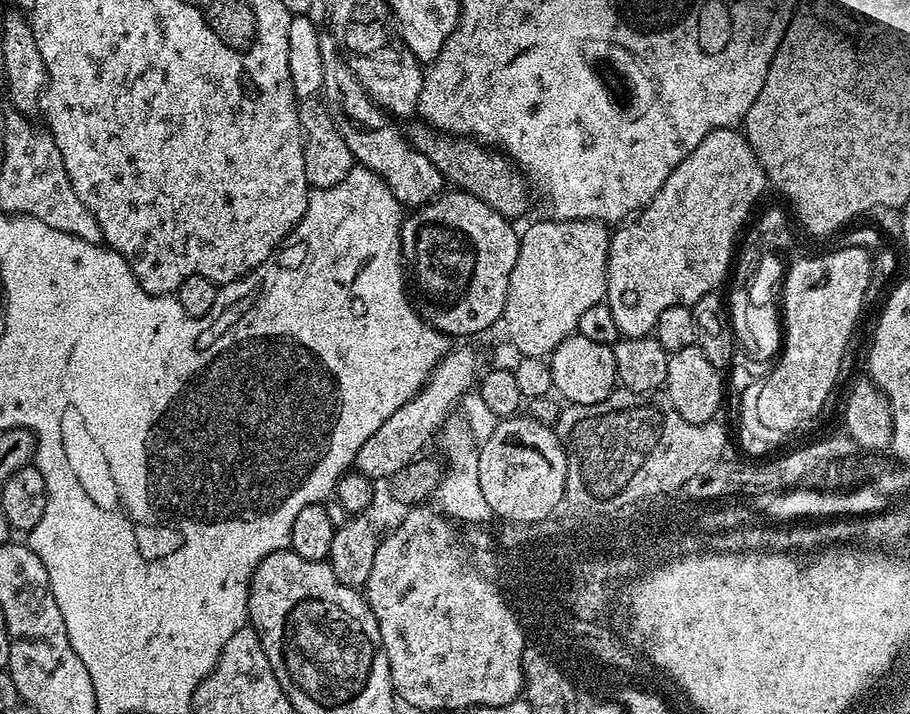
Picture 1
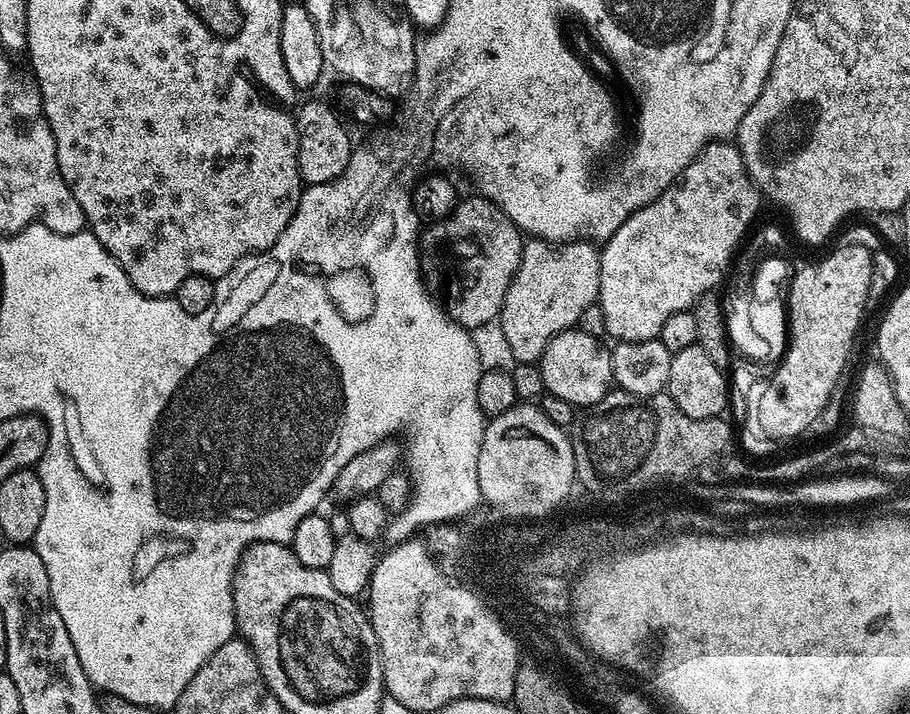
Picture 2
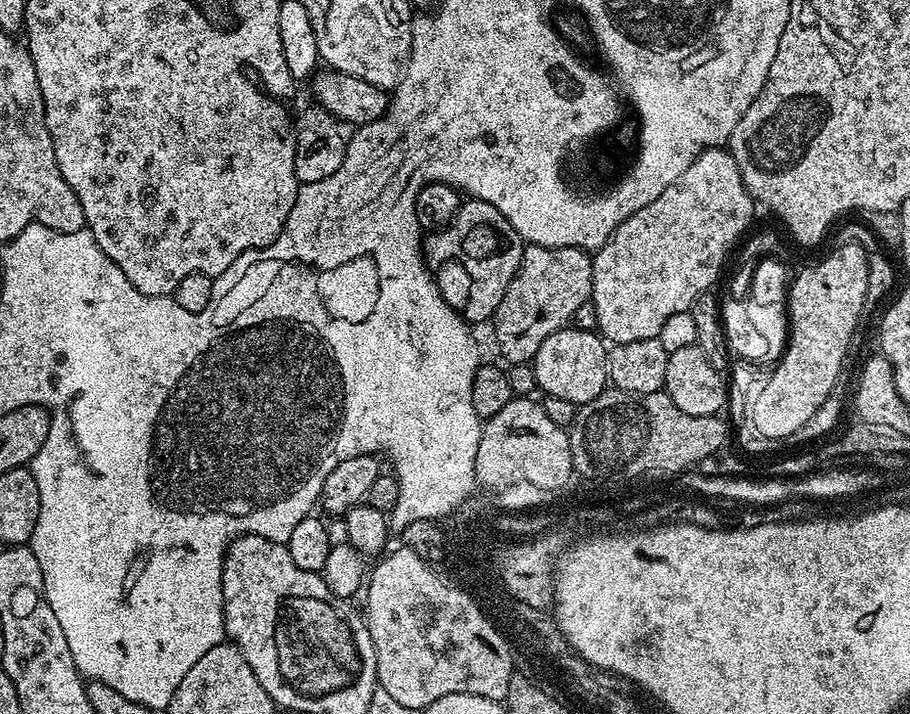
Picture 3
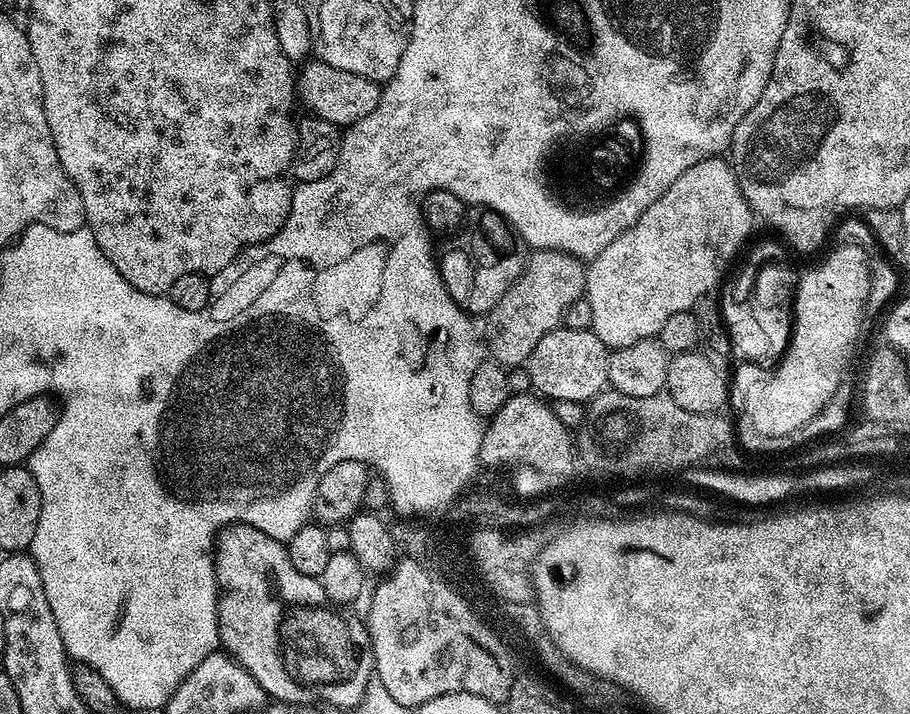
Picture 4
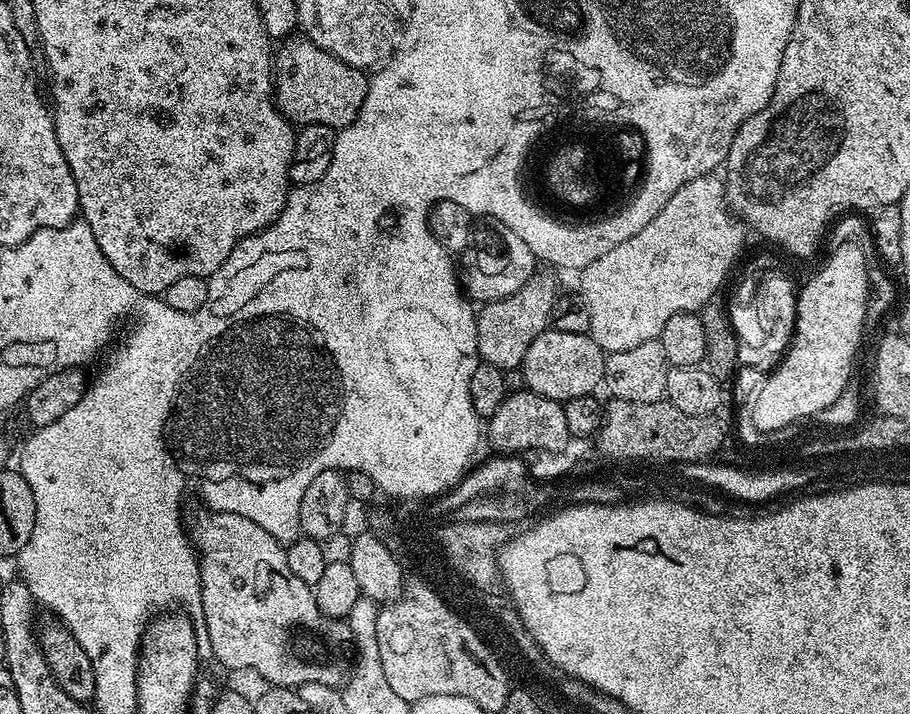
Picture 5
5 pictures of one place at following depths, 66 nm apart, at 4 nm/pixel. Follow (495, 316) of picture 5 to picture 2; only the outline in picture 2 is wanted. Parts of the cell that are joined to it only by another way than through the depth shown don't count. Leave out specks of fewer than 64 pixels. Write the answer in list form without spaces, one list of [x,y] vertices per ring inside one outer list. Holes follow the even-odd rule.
[[[543,238],[525,239],[524,249],[520,255],[520,265],[514,274],[514,278],[510,282],[510,286],[506,290],[506,298],[500,307],[500,315],[498,317],[498,325],[500,324],[500,332],[504,335],[504,340],[508,343],[508,348],[512,351],[512,360],[521,364],[536,364],[540,359],[540,355],[546,350],[546,346],[550,342],[550,338],[557,336],[559,332],[564,332],[567,328],[575,328],[582,318],[582,310],[586,310],[586,306],[597,303],[600,298],[600,248],[595,243],[588,240],[566,240],[563,242],[553,242]]]

